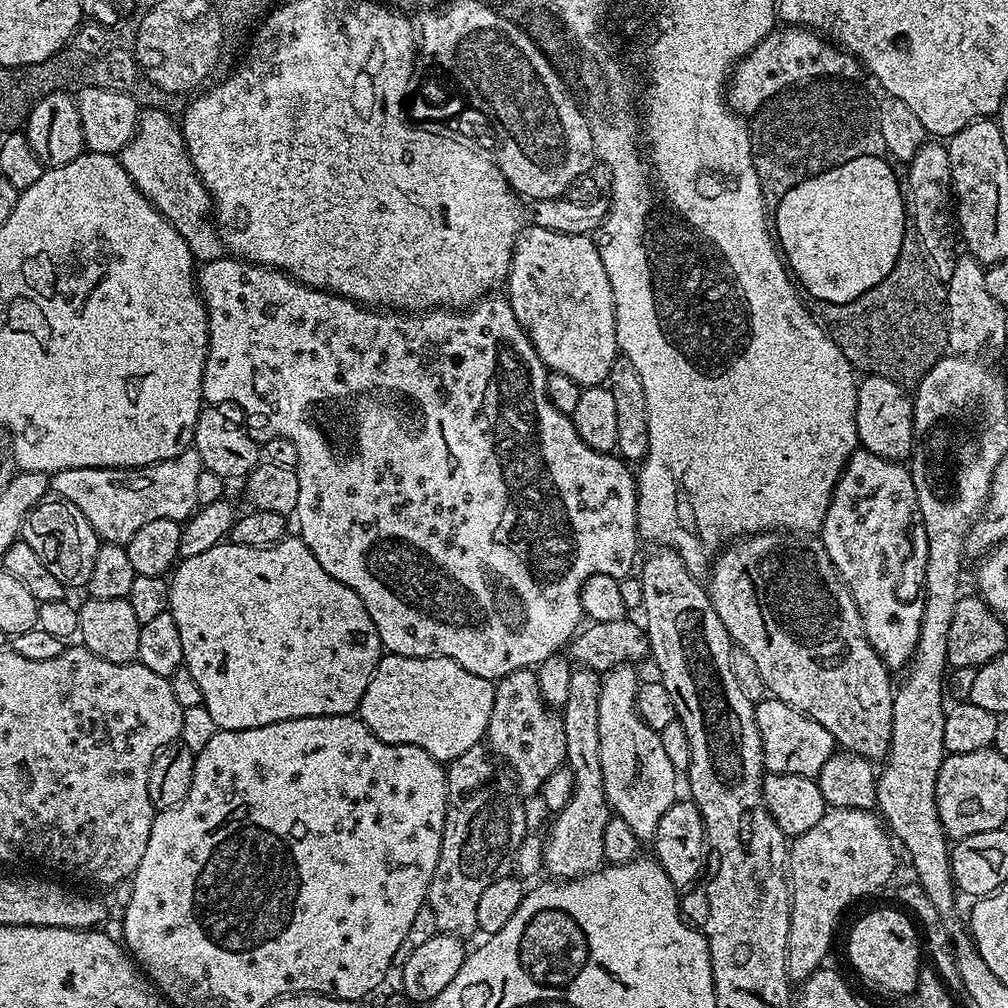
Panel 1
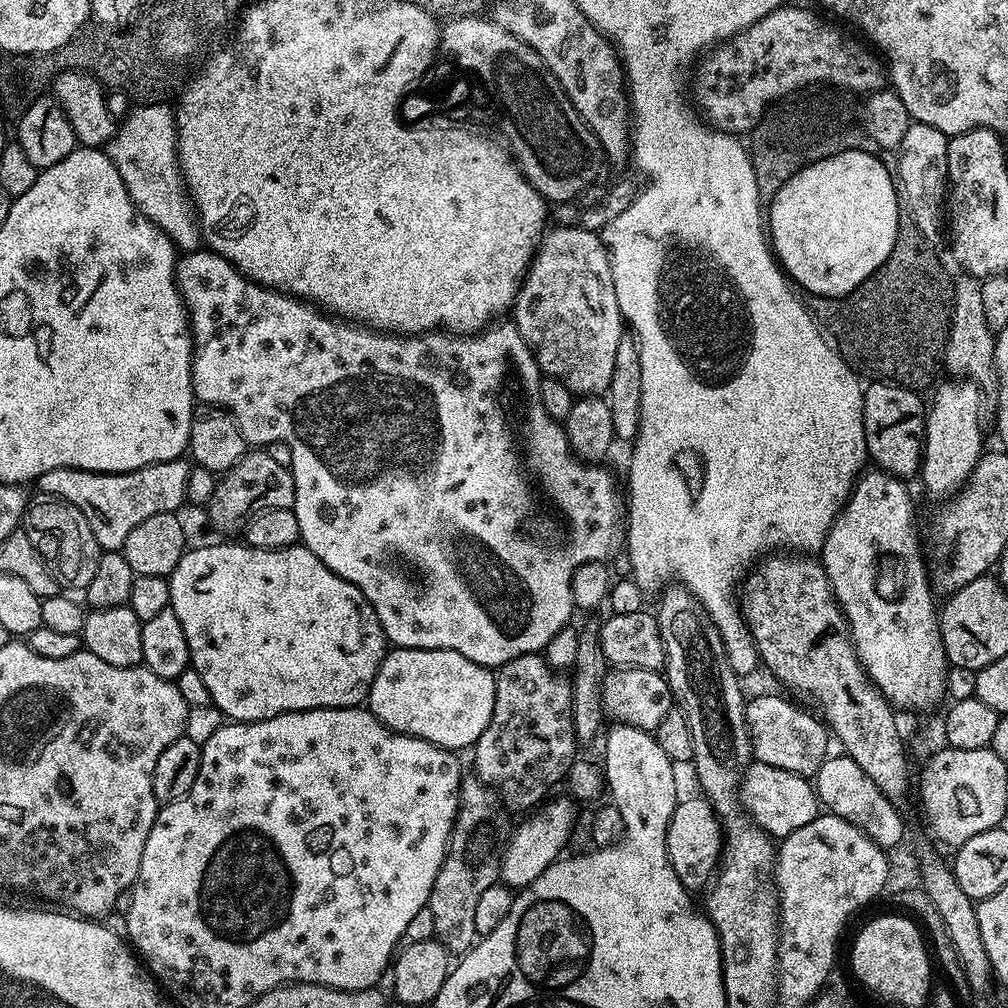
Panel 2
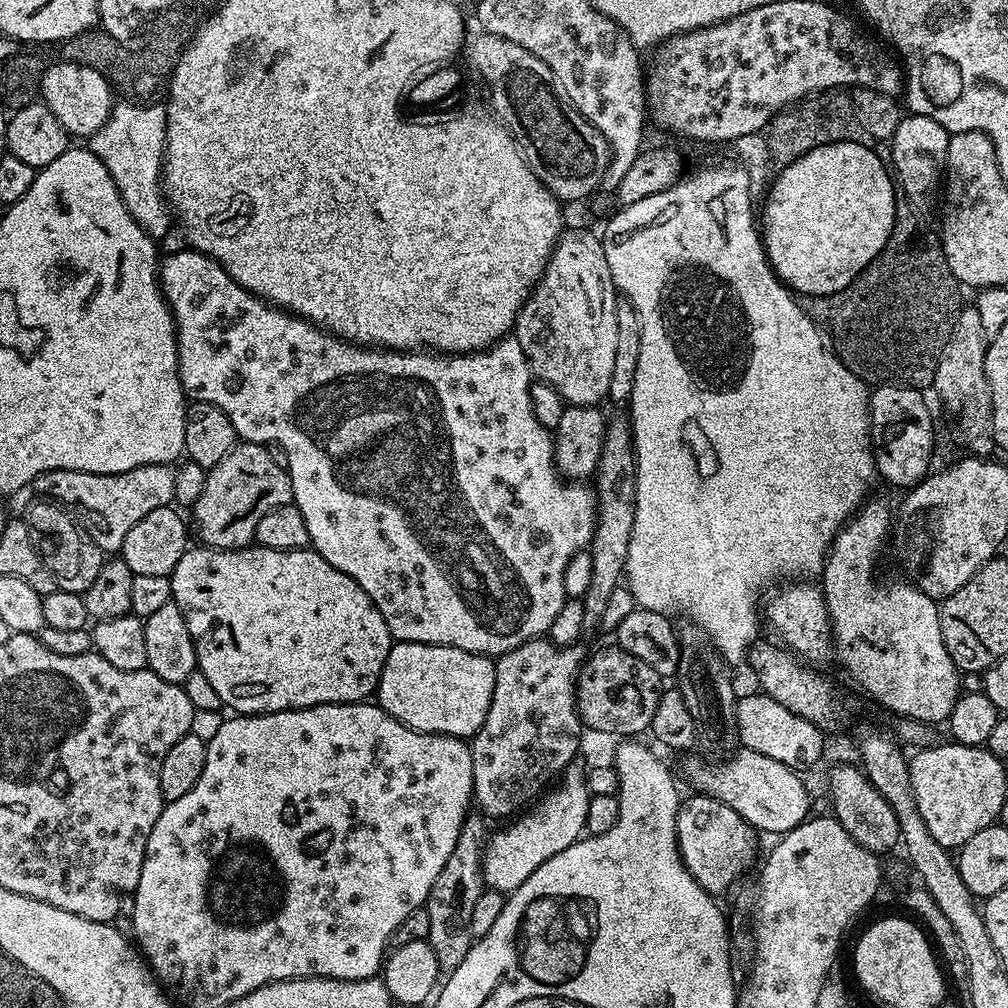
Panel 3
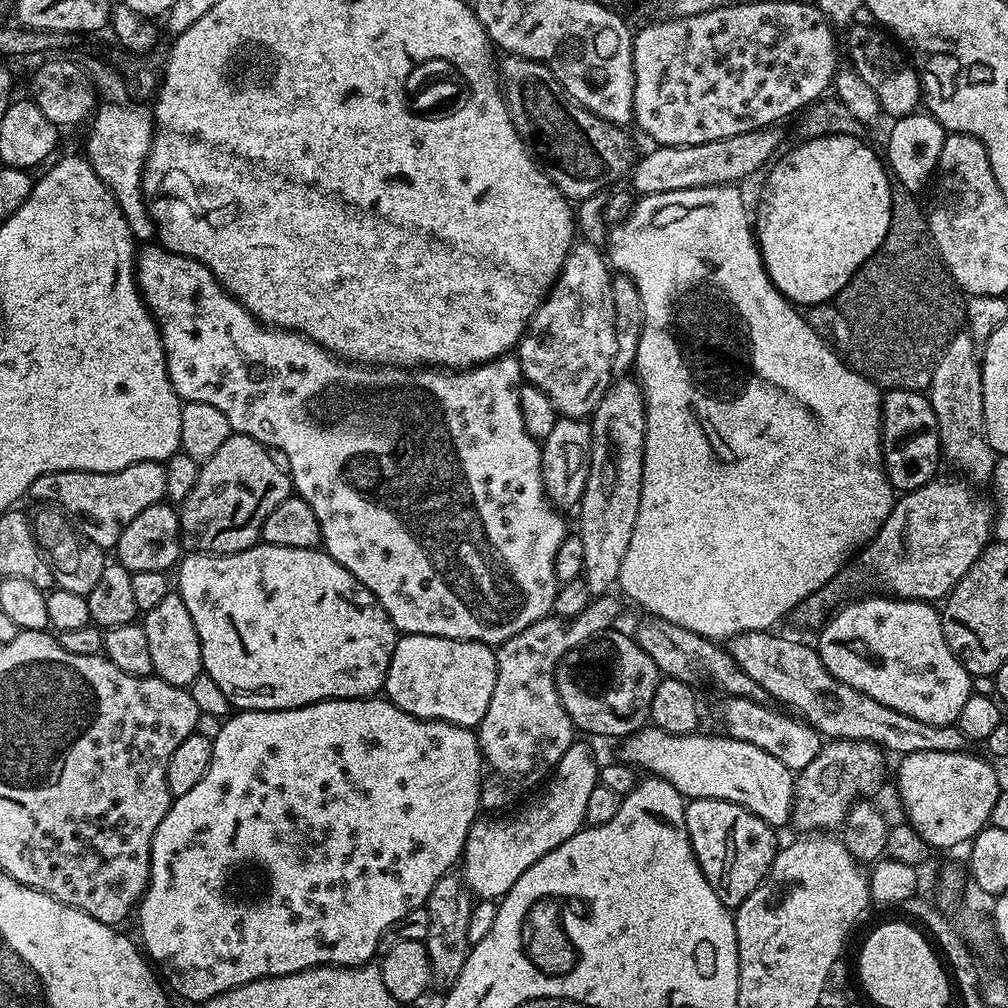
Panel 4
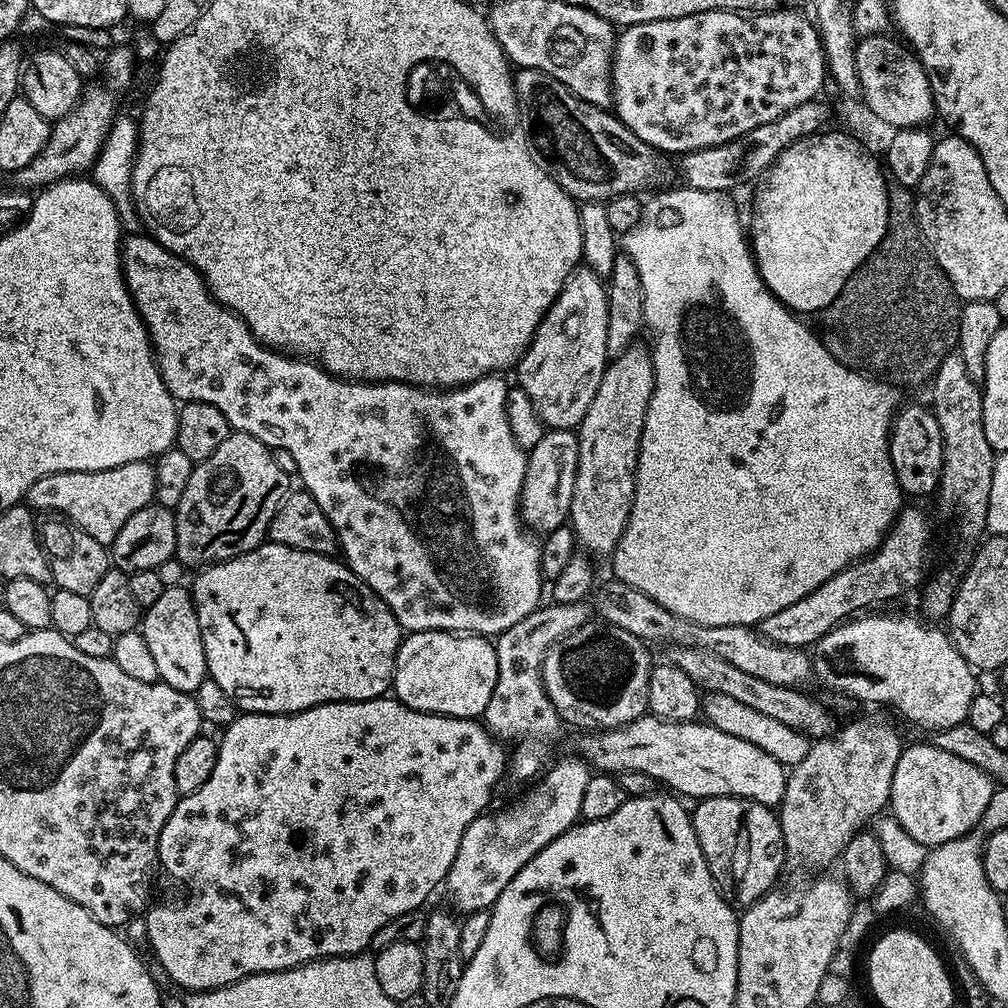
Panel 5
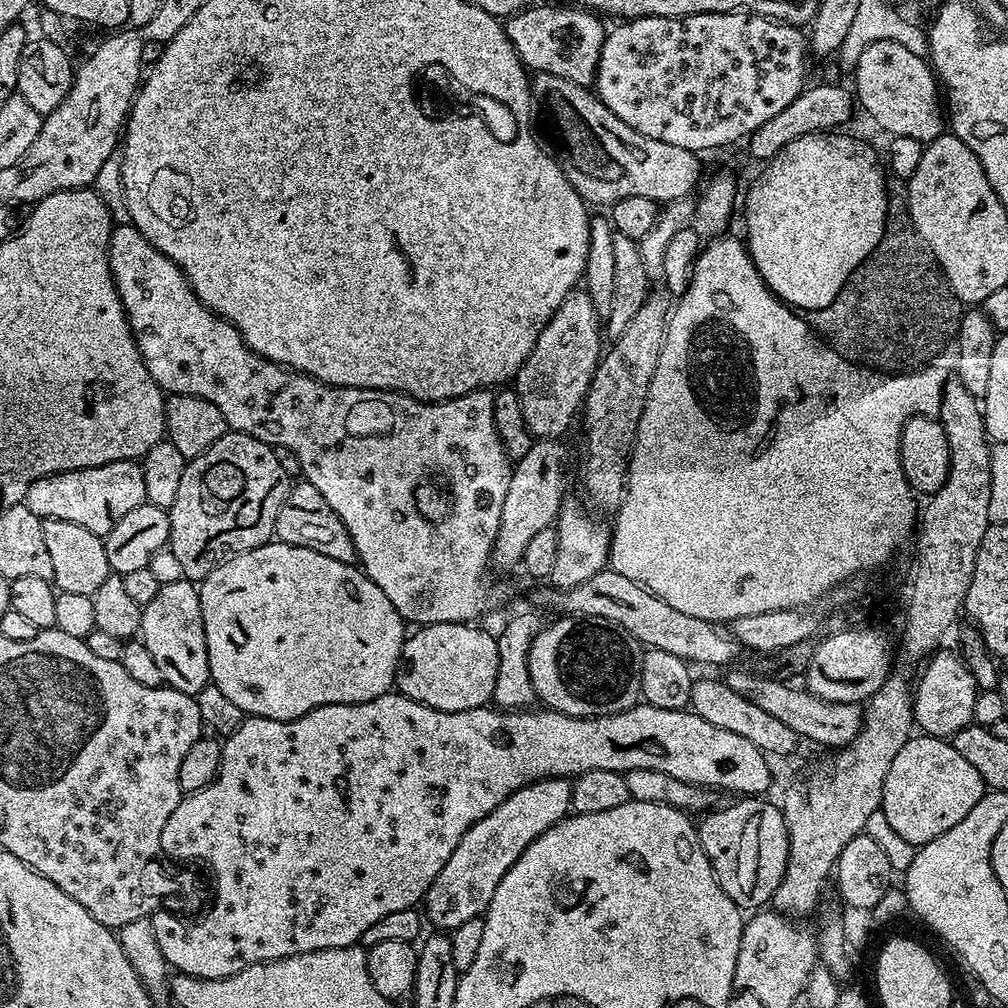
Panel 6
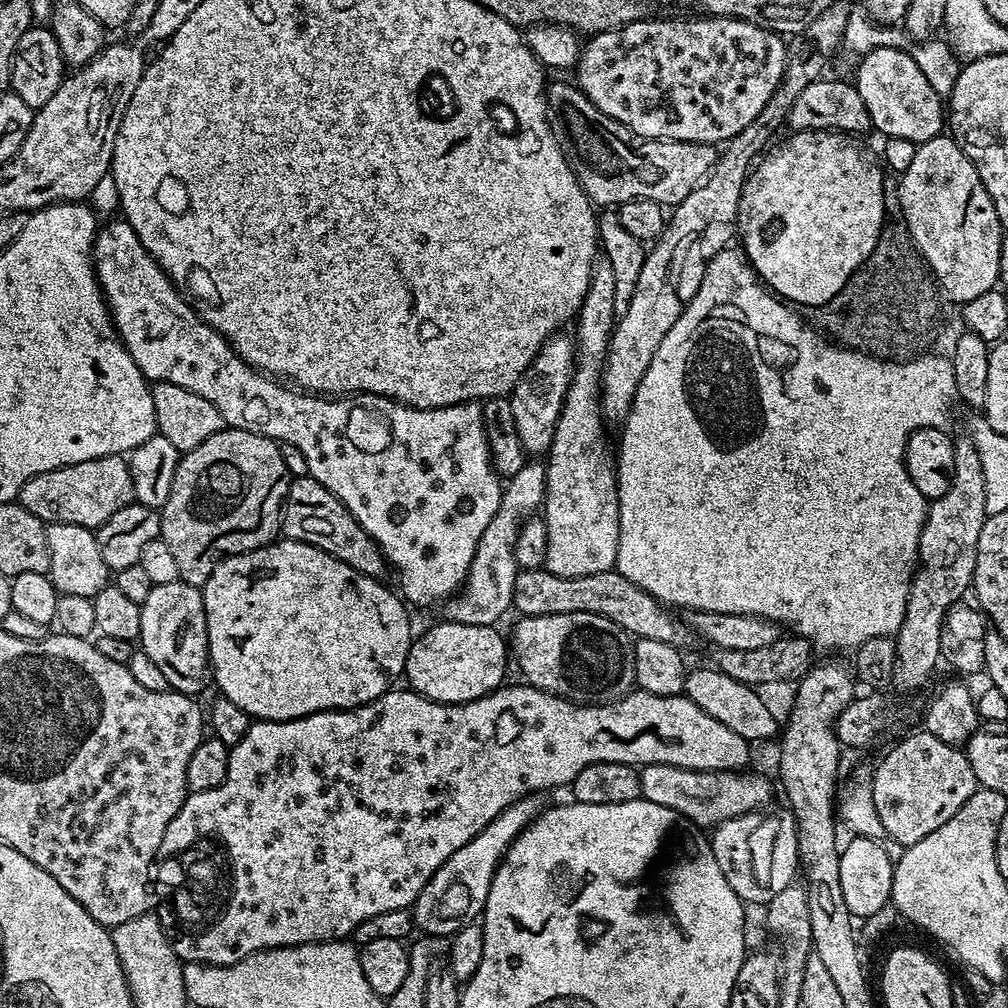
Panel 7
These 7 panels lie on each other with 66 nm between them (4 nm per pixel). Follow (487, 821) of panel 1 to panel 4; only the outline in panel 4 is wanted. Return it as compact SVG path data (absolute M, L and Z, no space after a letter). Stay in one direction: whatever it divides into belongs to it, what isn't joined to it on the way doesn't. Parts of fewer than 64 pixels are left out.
M456 874L442 877L428 895L426 907L430 914L430 934L423 942L430 958L432 984L440 987L441 990L452 988L458 974L462 974L462 966L470 951L468 927L473 903L473 897L463 879Z

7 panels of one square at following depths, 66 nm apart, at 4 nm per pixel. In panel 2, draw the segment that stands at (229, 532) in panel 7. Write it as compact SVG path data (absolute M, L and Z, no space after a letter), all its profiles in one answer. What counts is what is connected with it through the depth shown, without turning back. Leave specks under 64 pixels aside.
M252 450L229 472L219 477L212 501L206 505L206 512L209 522L218 531L239 533L246 521L256 513L264 512L267 508L292 508L295 497L291 471L278 466L278 462L274 462L274 458L270 458L267 451Z

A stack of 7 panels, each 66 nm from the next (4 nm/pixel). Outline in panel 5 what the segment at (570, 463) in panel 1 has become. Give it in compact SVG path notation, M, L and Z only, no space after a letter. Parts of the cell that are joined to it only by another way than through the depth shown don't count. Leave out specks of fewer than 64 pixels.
M128 234L123 237L120 245L120 265L124 271L124 284L128 287L128 293L132 295L132 303L136 305L137 312L140 313L140 318L143 320L144 325L148 328L148 337L152 340L152 350L156 358L156 365L160 368L160 377L163 378L164 384L168 388L168 393L180 402L195 402L197 404L209 404L210 406L218 406L218 410L222 410L222 414L228 419L229 429L237 432L245 432L254 438L258 438L264 444L268 445L273 450L285 452L286 455L292 459L292 464L296 467L296 472L300 475L303 491L308 492L314 498L314 502L318 502L318 506L322 510L322 514L326 514L326 518L332 524L332 531L336 533L336 542L339 551L344 551L342 555L343 563L347 564L348 568L362 581L369 590L371 590L376 597L384 603L392 611L394 618L400 623L401 629L408 632L425 632L426 630L438 630L439 632L459 632L461 634L471 634L473 636L486 636L489 638L496 638L501 632L510 629L510 626L519 622L522 618L526 618L528 614L534 611L541 603L540 599L540 583L542 577L540 575L540 550L541 545L538 540L535 540L533 533L522 523L520 518L520 491L522 490L522 482L526 474L526 466L528 465L528 457L525 449L518 446L518 442L514 442L514 434L510 434L509 423L506 422L506 394L509 390L509 385L504 384L504 376L500 374L493 374L490 376L483 376L469 384L463 384L461 388L450 388L447 390L433 390L431 388L422 388L415 384L394 384L391 382L353 382L348 378L341 378L332 375L331 372L324 371L319 363L313 362L308 358L297 358L292 354L285 354L283 351L275 348L267 347L260 343L259 340L253 336L248 328L248 325L240 319L236 313L223 304L219 304L213 298L212 293L209 292L207 284L204 279L200 277L196 267L193 264L188 264L180 256L176 256L170 250L166 250L161 246L157 240L153 240L147 234Z

